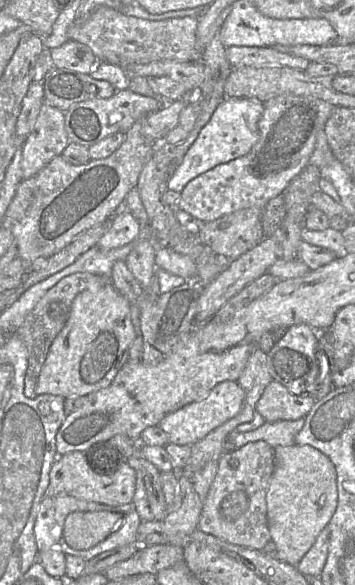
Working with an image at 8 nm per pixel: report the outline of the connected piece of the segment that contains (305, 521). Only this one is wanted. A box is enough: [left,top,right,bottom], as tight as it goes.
[266,445,337,565]

